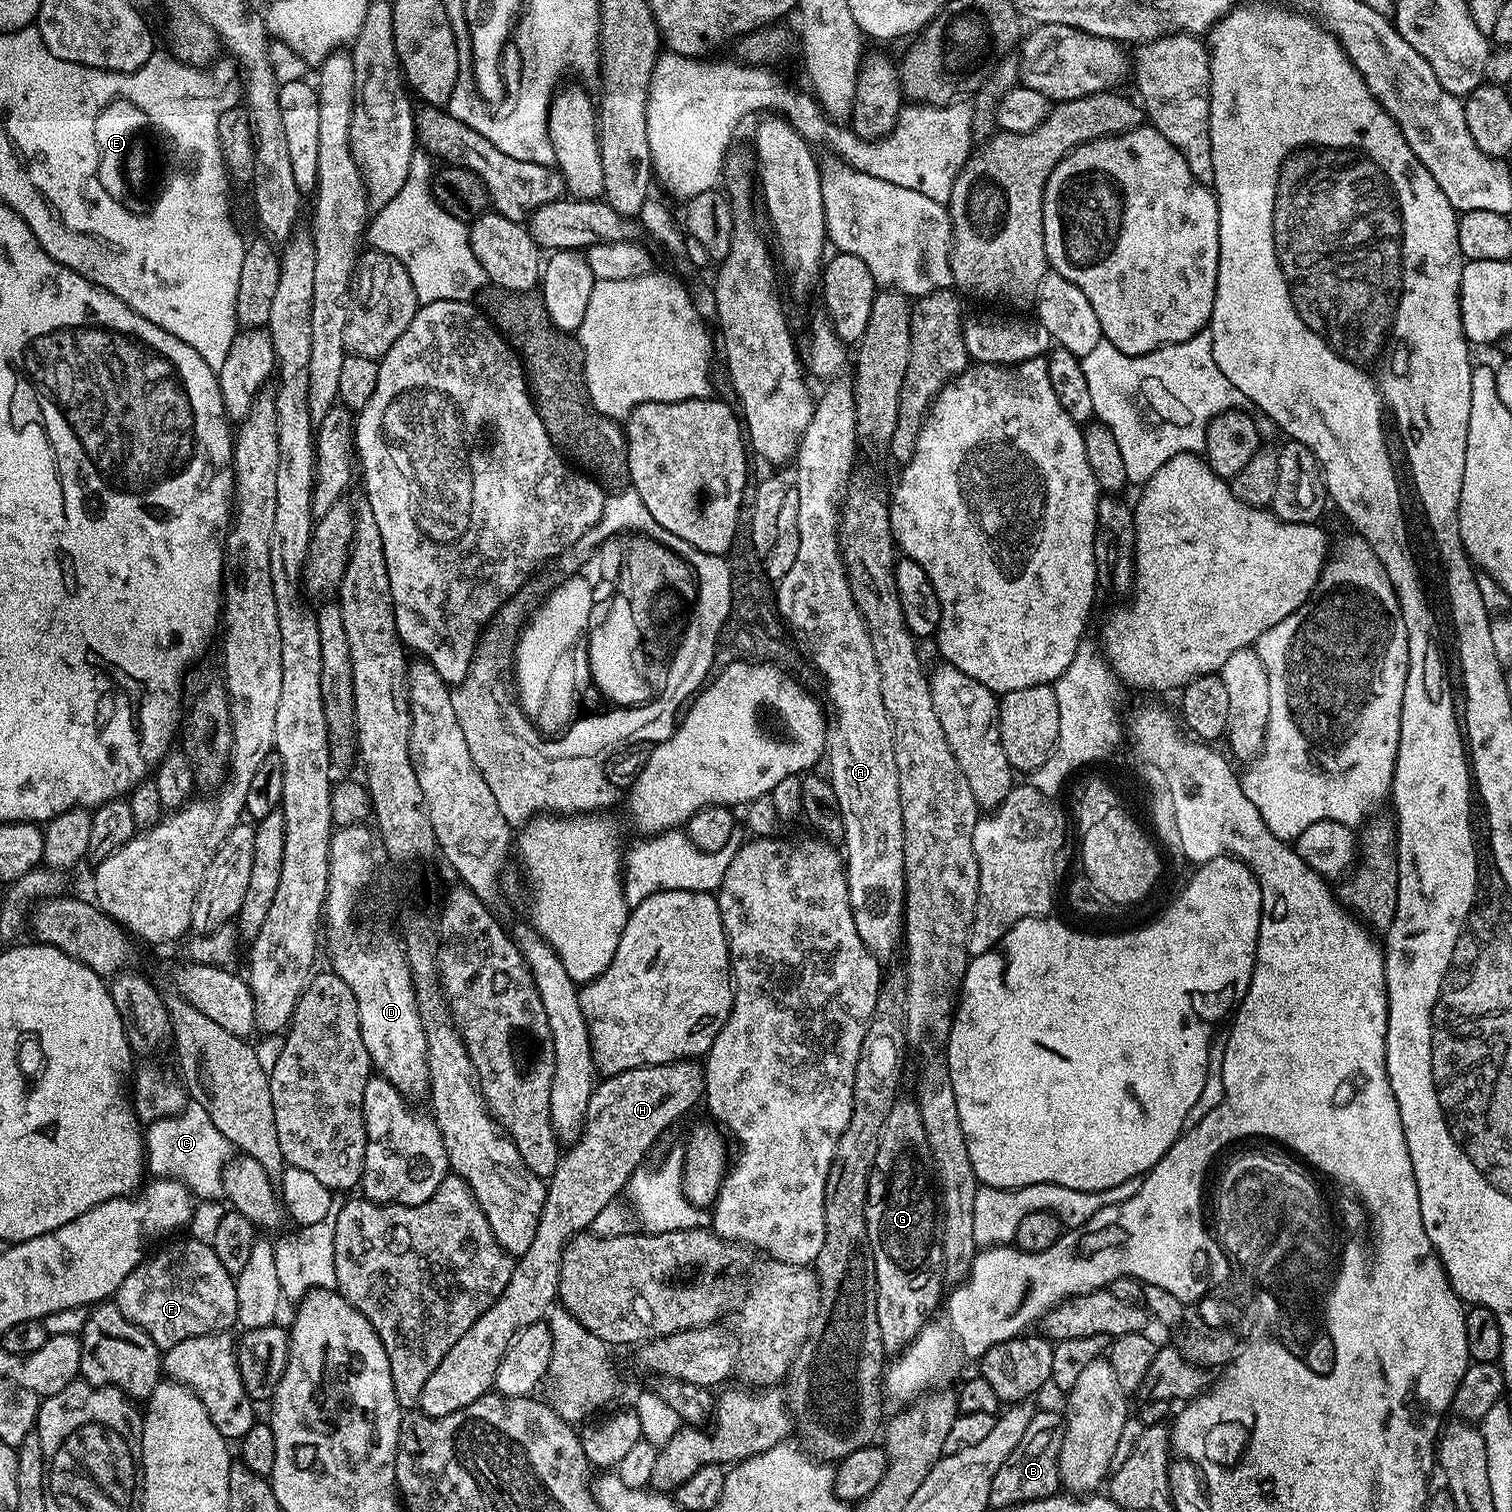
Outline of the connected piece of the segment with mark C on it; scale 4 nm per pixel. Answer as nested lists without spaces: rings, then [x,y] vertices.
[[[193,1103],[190,1108],[177,1110],[169,1118],[153,1121],[146,1130],[146,1168],[157,1177],[172,1177],[184,1181],[189,1189],[194,1190],[197,1197],[204,1200],[221,1199],[224,1196],[224,1169],[229,1163],[230,1143],[223,1136],[221,1130],[214,1126],[203,1106]]]

